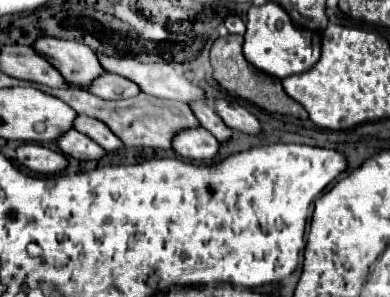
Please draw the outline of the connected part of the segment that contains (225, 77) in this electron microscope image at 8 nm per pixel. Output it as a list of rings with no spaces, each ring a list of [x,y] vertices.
[[[225,36],[225,38],[217,38],[213,48],[211,48],[211,66],[213,66],[213,78],[231,94],[239,96],[239,98],[245,98],[253,104],[257,104],[259,108],[267,110],[267,112],[277,112],[277,114],[287,114],[287,116],[293,116],[293,118],[299,118],[299,120],[307,120],[307,112],[305,108],[299,104],[299,102],[293,102],[283,86],[281,86],[281,80],[279,78],[273,78],[257,68],[253,68],[243,52],[241,52],[241,46],[243,46],[243,36]]]

